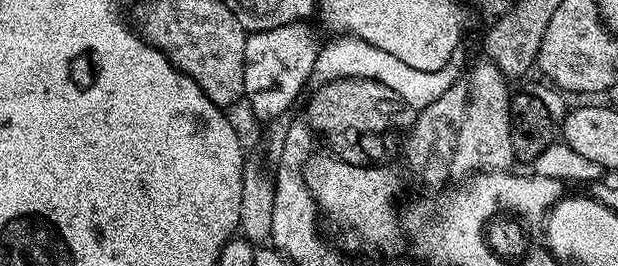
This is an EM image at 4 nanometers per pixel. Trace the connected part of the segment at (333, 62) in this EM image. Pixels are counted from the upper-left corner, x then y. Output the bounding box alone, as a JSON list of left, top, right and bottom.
[312,34,458,111]

